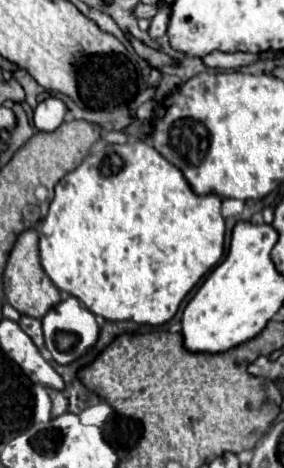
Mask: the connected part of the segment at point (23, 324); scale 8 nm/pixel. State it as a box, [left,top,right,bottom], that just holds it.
[20,316,44,348]

